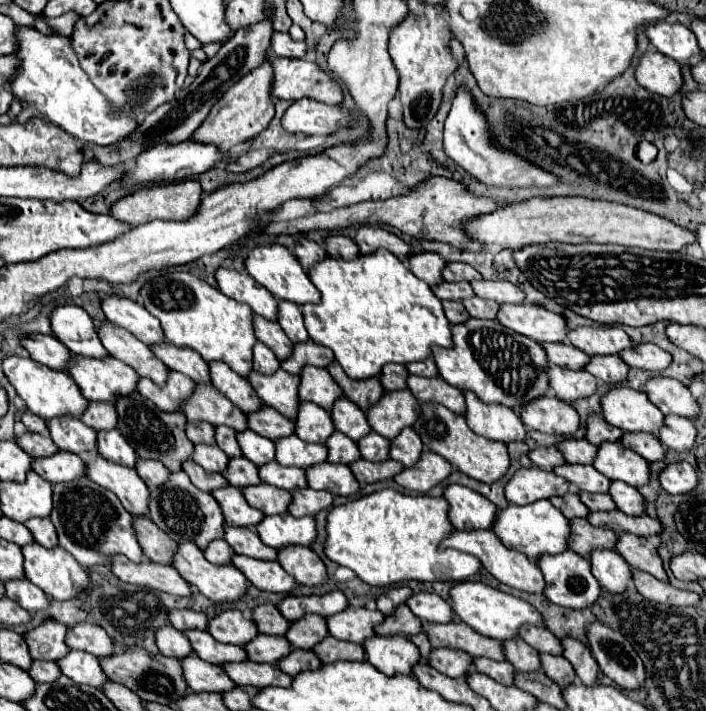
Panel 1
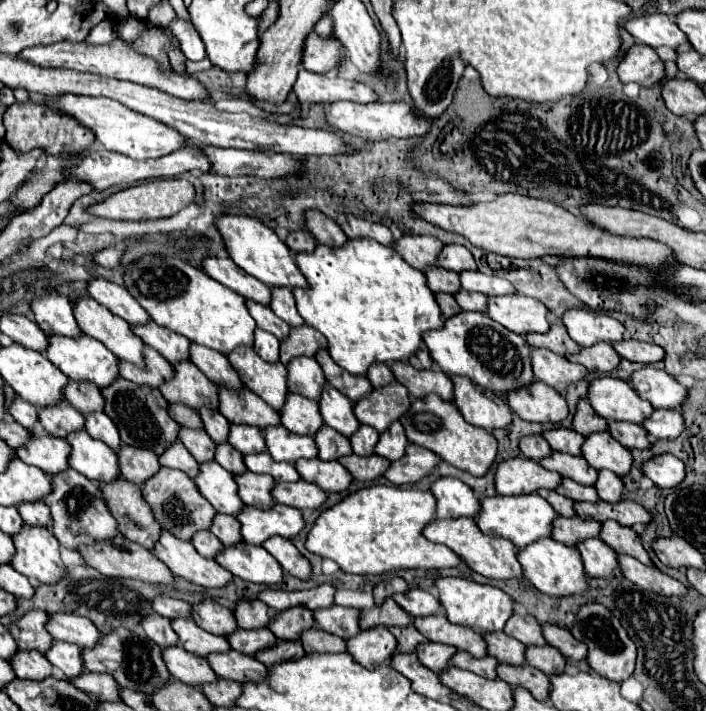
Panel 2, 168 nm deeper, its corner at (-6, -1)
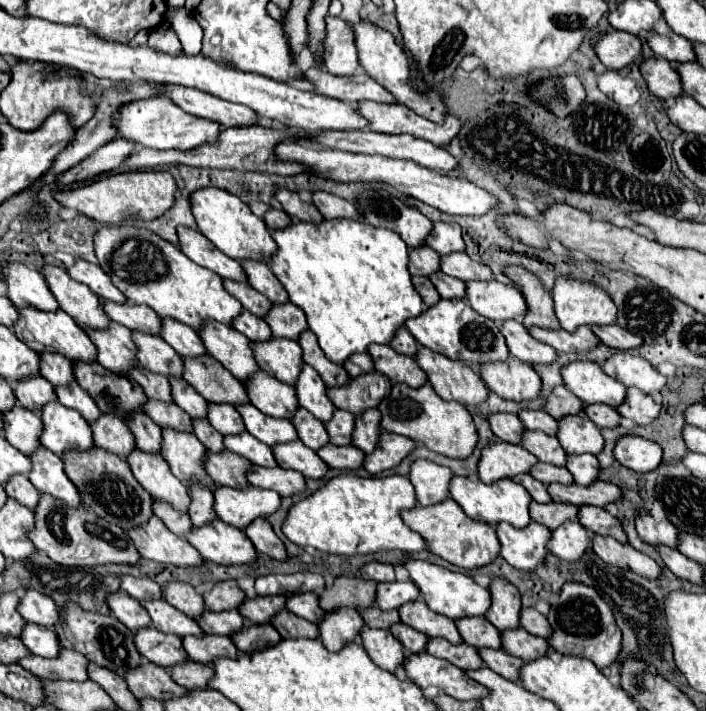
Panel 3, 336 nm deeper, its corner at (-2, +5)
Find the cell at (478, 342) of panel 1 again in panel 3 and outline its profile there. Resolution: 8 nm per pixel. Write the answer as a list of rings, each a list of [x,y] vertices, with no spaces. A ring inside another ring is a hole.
[[[440,300],[436,306],[428,308],[422,316],[410,318],[406,326],[412,332],[412,336],[418,340],[418,344],[450,360],[462,360],[466,364],[480,366],[488,362],[504,362],[510,358],[506,340],[498,324],[476,314],[464,300]]]

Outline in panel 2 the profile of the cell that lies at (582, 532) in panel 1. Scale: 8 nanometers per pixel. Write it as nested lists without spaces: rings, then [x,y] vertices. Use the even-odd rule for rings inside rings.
[[[556,516],[552,522],[552,538],[556,542],[568,544],[568,546],[576,546],[578,542],[586,540],[586,538],[596,538],[600,532],[600,522],[588,518],[582,520],[578,516],[574,518],[564,518],[564,516]]]

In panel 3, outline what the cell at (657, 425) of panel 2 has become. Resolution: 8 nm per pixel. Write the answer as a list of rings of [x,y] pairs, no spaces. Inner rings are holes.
[[[628,388],[626,400],[622,406],[618,406],[618,412],[640,426],[646,426],[656,420],[656,416],[660,416],[662,404],[658,404],[652,396],[640,392],[638,388]]]

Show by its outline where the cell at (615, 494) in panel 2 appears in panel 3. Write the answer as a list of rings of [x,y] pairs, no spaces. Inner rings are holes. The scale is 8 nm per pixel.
[[[572,454],[572,456],[568,456],[566,468],[574,476],[576,484],[582,484],[582,486],[596,482],[598,476],[600,476],[600,462],[592,454],[580,454],[580,456]]]

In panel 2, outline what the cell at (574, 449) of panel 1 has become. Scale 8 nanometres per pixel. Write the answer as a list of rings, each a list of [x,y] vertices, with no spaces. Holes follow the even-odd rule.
[[[552,428],[552,430],[544,430],[542,436],[550,442],[550,448],[552,450],[580,456],[580,442],[584,442],[584,436],[582,434],[576,434],[572,428]]]

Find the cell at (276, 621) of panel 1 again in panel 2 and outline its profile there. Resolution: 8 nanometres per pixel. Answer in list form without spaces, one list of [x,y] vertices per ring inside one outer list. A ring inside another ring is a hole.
[[[250,600],[250,602],[238,602],[234,612],[238,628],[266,628],[270,622],[270,608],[264,606],[260,600]]]

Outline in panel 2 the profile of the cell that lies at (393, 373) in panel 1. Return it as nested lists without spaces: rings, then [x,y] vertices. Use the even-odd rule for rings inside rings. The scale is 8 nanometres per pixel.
[[[372,364],[366,372],[366,378],[372,382],[374,388],[378,386],[386,386],[388,382],[394,382],[394,376],[390,372],[390,368],[386,364]]]

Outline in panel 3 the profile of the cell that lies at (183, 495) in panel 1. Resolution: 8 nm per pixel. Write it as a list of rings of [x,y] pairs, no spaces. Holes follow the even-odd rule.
[[[134,450],[126,462],[132,468],[134,478],[140,482],[140,486],[156,500],[168,502],[178,512],[188,514],[190,506],[190,492],[186,484],[176,480],[176,476],[170,472],[168,462],[162,456],[146,454],[142,450]]]

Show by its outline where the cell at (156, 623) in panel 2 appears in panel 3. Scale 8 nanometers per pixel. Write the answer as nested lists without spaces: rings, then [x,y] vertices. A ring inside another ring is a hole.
[[[120,592],[120,594],[110,594],[108,596],[108,606],[114,612],[114,616],[126,624],[130,630],[140,630],[140,628],[150,628],[152,620],[148,620],[148,614],[144,612],[142,604],[134,600],[132,596]]]

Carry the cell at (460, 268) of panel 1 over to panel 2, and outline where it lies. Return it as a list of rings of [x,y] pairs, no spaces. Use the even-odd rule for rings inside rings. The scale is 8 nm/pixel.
[[[446,244],[440,254],[438,254],[438,264],[446,270],[476,270],[476,262],[474,256],[470,254],[468,248],[460,246],[460,244]]]

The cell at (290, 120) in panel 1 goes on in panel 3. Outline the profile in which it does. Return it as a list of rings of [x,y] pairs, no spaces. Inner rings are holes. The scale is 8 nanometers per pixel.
[[[362,100],[356,104],[356,108],[360,108],[360,114],[368,120],[368,130],[384,134],[412,134],[436,146],[448,144],[460,130],[460,122],[450,114],[444,116],[444,124],[436,124],[398,102],[378,104]]]

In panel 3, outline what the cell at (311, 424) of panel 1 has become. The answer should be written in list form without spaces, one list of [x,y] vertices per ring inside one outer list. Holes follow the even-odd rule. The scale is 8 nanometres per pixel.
[[[262,370],[250,378],[250,382],[246,384],[246,390],[248,390],[250,402],[266,416],[290,420],[300,408],[294,386],[284,384]]]

